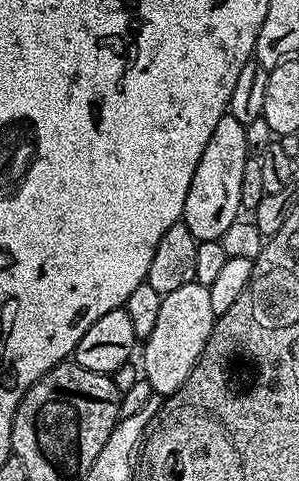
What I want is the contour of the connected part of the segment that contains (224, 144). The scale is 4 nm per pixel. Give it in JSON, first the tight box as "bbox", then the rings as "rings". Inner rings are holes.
{"bbox":[183,114,251,242],"rings":[[[228,114],[219,118],[211,134],[211,142],[207,142],[207,150],[203,150],[199,166],[195,166],[191,190],[187,190],[183,223],[198,242],[220,240],[227,226],[239,219],[242,211],[239,189],[243,186],[243,166],[250,158],[251,149],[247,146],[245,125]]]}

